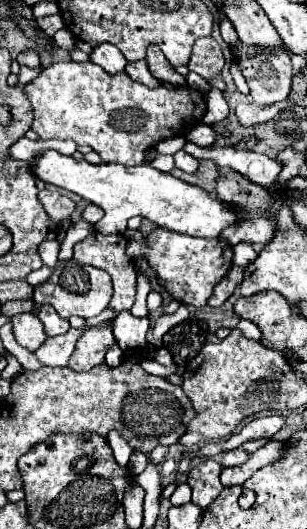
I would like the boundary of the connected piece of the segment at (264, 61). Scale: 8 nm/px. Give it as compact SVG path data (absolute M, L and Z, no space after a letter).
M243 43L233 51L241 65L241 73L251 89L249 97L257 105L273 105L287 99L291 89L291 57L289 53L263 53Z

